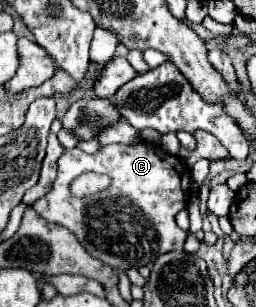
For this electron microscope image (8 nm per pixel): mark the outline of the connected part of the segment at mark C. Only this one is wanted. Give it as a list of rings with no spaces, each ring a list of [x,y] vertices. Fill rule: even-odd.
[[[138,142],[132,146],[102,146],[96,154],[72,148],[66,150],[58,162],[58,176],[52,190],[34,202],[32,208],[44,220],[68,228],[94,258],[112,268],[128,270],[130,266],[150,266],[158,256],[170,250],[182,250],[188,232],[176,224],[174,216],[188,204],[190,170],[180,158],[168,154],[156,144]],[[86,170],[108,174],[112,180],[110,188],[104,190],[104,194],[90,198],[70,196],[70,180]]]

